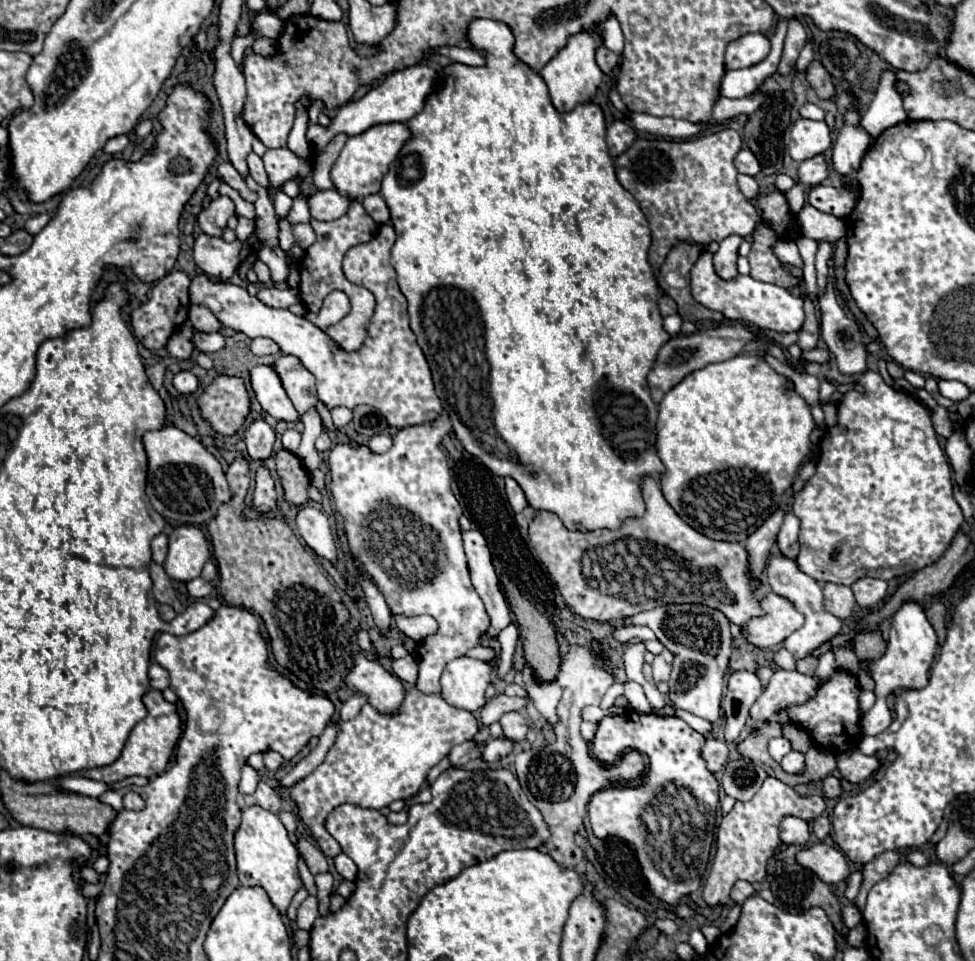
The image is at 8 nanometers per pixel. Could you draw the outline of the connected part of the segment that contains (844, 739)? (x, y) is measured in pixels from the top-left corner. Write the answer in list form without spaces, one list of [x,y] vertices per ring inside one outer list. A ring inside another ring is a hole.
[[[836,669],[828,681],[818,685],[816,695],[812,699],[800,705],[786,707],[786,713],[792,725],[796,725],[800,731],[810,733],[814,745],[832,755],[840,755],[856,749],[862,739],[862,727],[860,727],[862,711],[858,705],[858,695],[860,695],[858,679],[844,669]]]

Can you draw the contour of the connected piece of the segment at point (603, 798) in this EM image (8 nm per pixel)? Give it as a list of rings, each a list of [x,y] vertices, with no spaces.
[[[632,709],[622,715],[608,715],[598,723],[596,737],[592,741],[592,753],[598,761],[606,765],[614,765],[624,751],[634,749],[648,757],[648,767],[636,785],[610,785],[592,795],[588,803],[590,827],[598,839],[616,837],[634,847],[636,859],[640,863],[642,875],[648,881],[650,891],[660,901],[676,905],[682,895],[690,895],[702,883],[702,875],[706,871],[706,863],[710,857],[710,847],[714,843],[714,823],[716,823],[716,807],[718,807],[718,781],[706,769],[702,761],[702,741],[704,735],[694,731],[680,717],[662,717],[656,713],[636,713]]]

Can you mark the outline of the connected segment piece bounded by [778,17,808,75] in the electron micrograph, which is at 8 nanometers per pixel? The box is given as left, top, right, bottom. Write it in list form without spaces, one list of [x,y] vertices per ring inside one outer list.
[[[792,17],[790,19],[790,25],[788,25],[788,33],[786,33],[786,41],[784,41],[784,51],[782,51],[782,59],[780,59],[780,67],[778,71],[782,75],[788,75],[792,69],[794,69],[794,63],[800,55],[800,49],[804,47],[808,35],[806,35],[806,29],[802,25],[800,19]]]

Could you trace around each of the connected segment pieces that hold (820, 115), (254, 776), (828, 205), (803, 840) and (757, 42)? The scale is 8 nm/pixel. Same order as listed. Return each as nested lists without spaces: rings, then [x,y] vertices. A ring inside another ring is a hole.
[[[802,105],[800,109],[800,117],[804,117],[804,119],[814,119],[814,121],[822,121],[824,119],[824,111],[818,107],[818,105]]]
[[[244,765],[242,767],[242,779],[240,779],[240,785],[238,785],[240,793],[254,793],[258,781],[260,781],[258,773],[250,765]]]
[[[816,185],[808,193],[810,205],[816,209],[836,215],[836,217],[848,217],[858,203],[858,189],[848,189],[848,187],[826,187],[826,185]]]
[[[794,815],[784,817],[782,825],[780,825],[780,839],[782,839],[782,843],[804,847],[808,843],[808,839],[810,839],[808,821],[804,821],[800,817],[794,817]]]
[[[748,33],[726,47],[726,69],[744,69],[760,63],[770,53],[770,39],[764,33]]]

